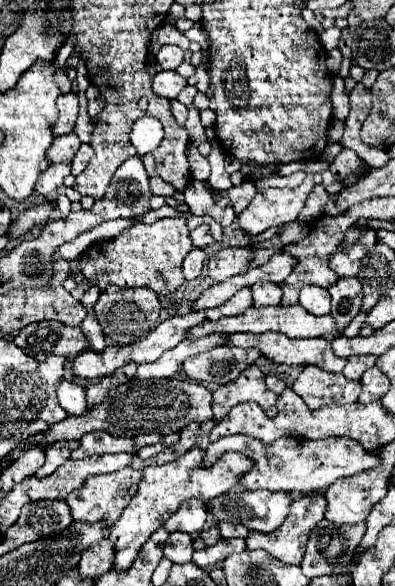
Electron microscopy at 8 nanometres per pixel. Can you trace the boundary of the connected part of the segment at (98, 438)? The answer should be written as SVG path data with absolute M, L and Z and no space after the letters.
M93 431L81 437L81 447L71 453L71 459L83 459L85 455L105 455L105 453L131 453L131 449L139 449L143 445L157 443L159 435L147 435L137 439L125 439L125 437L113 437L105 431Z

